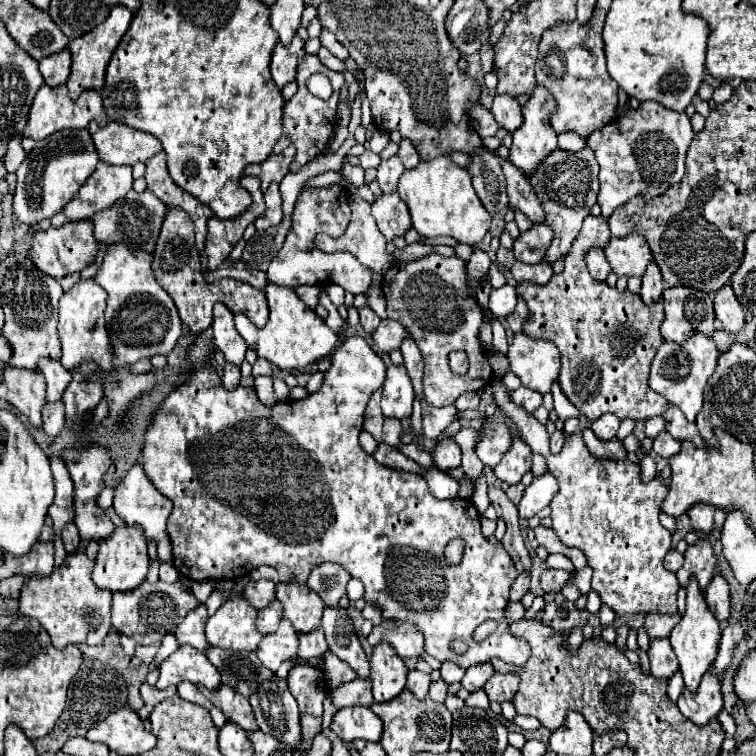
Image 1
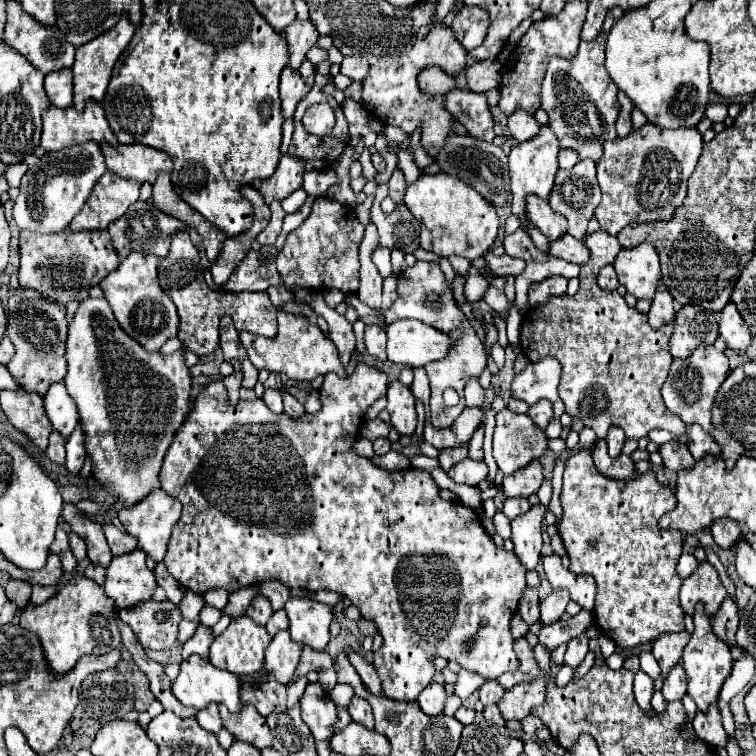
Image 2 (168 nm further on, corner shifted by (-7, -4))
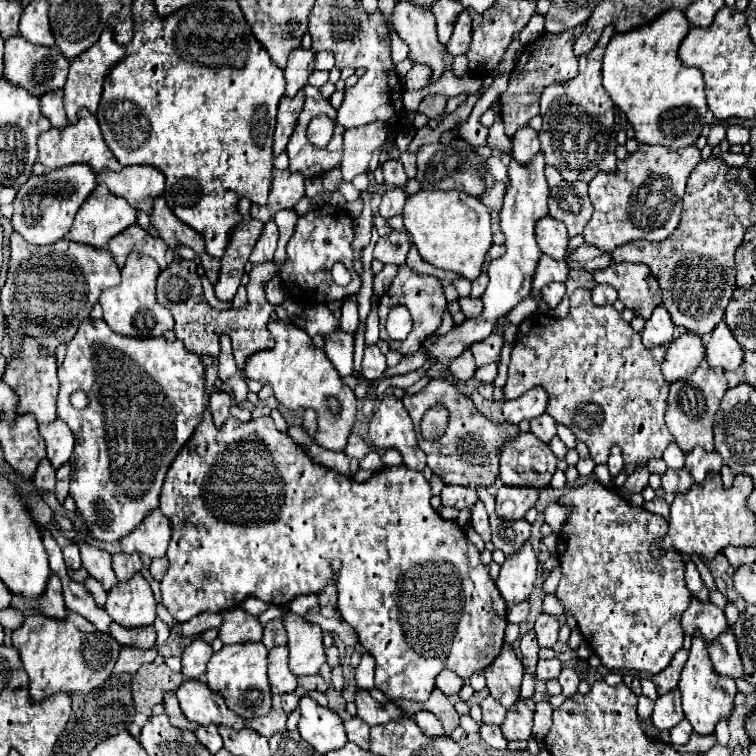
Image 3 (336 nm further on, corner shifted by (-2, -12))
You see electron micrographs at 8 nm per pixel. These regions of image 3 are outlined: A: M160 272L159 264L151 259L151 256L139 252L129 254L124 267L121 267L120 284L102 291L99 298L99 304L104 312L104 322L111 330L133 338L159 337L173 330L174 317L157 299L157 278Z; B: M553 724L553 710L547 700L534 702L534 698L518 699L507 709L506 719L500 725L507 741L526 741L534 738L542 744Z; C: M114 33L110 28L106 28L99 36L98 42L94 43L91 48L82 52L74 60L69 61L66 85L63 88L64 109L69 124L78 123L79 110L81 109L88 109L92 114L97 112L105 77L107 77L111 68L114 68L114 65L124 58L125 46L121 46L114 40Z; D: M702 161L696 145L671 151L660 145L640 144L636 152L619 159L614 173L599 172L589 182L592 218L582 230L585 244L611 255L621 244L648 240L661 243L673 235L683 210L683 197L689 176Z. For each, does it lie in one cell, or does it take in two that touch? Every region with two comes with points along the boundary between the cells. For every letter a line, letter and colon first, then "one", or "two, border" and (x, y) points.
A: one
B: two, border (536, 704), (532, 718), (532, 736)
C: one
D: one

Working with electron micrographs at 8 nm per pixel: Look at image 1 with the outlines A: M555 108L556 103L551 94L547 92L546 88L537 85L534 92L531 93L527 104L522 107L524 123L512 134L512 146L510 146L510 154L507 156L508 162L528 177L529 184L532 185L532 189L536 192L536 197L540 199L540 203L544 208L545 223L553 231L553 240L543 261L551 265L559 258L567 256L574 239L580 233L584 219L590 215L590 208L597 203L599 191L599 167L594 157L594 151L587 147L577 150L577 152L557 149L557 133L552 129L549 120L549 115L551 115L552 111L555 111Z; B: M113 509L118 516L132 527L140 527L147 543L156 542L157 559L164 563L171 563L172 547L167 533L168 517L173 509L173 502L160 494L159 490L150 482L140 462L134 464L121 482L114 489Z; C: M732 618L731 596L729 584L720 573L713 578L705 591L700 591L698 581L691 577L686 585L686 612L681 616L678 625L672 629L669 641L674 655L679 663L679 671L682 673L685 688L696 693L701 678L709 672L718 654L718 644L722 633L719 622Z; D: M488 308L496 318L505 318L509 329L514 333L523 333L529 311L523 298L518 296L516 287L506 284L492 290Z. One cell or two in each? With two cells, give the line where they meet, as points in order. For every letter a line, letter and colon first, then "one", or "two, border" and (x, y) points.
A: two, border (556, 149), (541, 163), (528, 177)
B: one
C: two, border (703, 591), (705, 603), (718, 622)
D: two, border (518, 296), (515, 307), (504, 317)

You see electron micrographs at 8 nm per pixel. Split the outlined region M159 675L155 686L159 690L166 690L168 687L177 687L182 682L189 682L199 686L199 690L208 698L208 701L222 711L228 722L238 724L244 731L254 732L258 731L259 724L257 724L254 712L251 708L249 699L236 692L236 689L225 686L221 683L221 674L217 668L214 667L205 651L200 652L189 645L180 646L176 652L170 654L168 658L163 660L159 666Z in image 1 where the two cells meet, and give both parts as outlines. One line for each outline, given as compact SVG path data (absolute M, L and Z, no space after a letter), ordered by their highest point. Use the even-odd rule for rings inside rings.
M189 645L180 646L159 666L159 675L155 686L159 690L177 687L182 682L206 687L214 692L221 686L221 674L214 667L205 651L200 652Z
M221 683L221 686L214 692L201 686L199 690L213 704L213 707L222 711L228 722L238 724L238 727L242 727L246 733L258 731L259 724L254 717L249 699L236 692L236 689Z

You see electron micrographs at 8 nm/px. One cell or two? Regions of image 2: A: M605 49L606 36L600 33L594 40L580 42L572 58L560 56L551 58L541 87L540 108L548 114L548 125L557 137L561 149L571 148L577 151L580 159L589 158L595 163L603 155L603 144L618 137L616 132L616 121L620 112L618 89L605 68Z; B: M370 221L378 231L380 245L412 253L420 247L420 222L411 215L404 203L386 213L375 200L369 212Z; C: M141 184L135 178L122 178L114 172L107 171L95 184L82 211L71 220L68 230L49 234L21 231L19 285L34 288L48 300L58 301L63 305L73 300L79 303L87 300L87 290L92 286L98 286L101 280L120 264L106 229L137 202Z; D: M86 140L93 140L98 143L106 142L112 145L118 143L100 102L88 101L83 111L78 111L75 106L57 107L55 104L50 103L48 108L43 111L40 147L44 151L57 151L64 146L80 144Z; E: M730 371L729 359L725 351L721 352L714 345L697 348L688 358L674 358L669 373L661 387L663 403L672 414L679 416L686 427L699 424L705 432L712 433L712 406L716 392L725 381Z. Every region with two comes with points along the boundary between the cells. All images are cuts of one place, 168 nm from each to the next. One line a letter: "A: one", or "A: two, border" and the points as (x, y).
A: one
B: one
C: two, border (68, 230), (87, 230), (105, 230)
D: one
E: one

